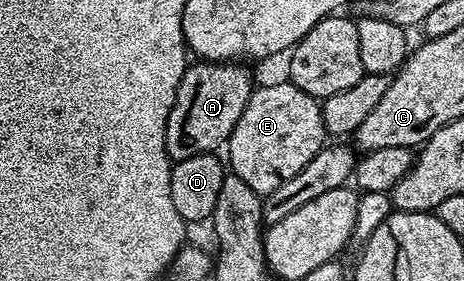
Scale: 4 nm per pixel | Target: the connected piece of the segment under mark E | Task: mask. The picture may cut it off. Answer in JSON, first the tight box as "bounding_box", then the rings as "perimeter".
{"bounding_box":[228,82,328,198],"perimeter":[[[289,82],[266,84],[263,88],[261,85],[255,87],[254,93],[248,98],[248,106],[244,106],[244,114],[240,114],[240,122],[236,122],[230,135],[228,168],[265,198],[299,174],[327,140],[328,133],[319,101]]]}

